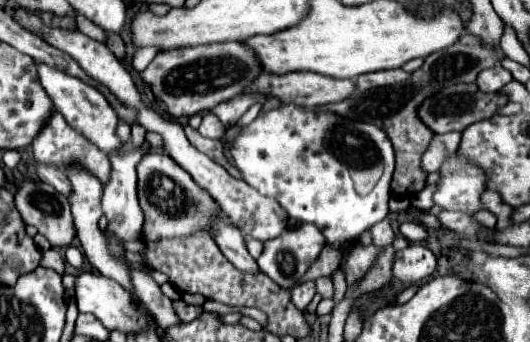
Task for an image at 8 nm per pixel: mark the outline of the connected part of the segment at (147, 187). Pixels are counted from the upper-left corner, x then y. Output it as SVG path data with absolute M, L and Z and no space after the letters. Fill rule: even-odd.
M144 154L138 164L138 198L144 210L144 240L190 236L198 230L212 234L210 224L222 216L218 204L208 196L206 190L194 184L190 174L166 154Z

